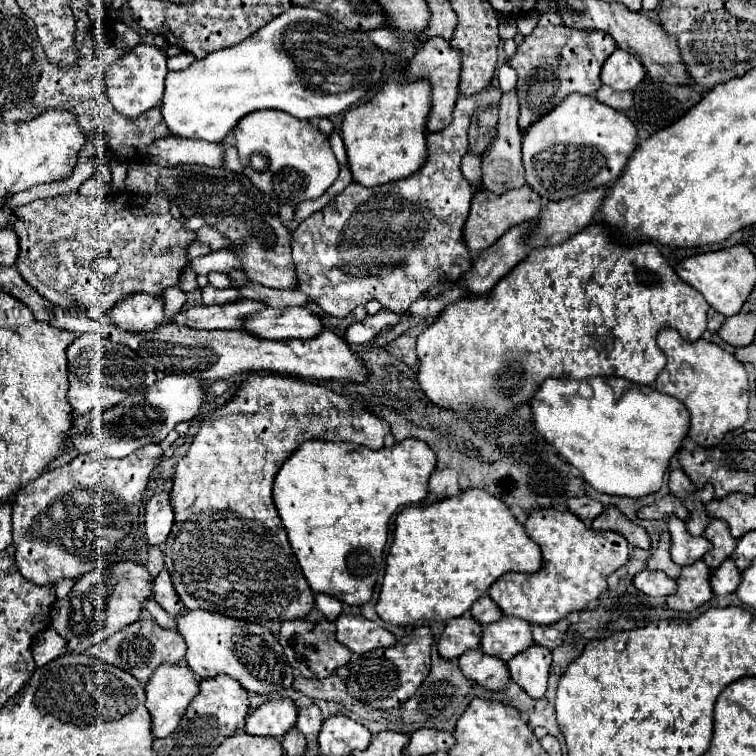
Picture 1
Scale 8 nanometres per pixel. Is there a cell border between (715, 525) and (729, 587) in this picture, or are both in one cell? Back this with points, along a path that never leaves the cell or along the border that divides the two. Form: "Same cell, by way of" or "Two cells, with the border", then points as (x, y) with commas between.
Two cells, with the border (712, 570), (718, 569), (725, 559), (730, 558)

